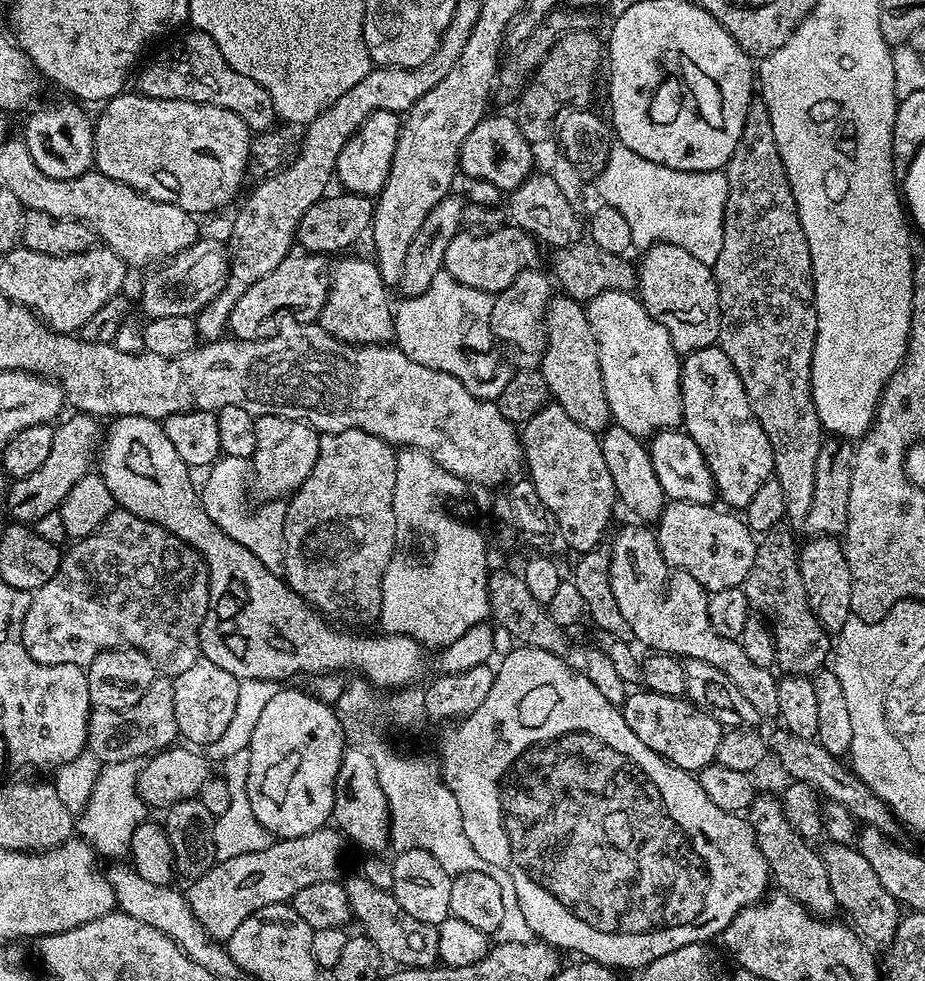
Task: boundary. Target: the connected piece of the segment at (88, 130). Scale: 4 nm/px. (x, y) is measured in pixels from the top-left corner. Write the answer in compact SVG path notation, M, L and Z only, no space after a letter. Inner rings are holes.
M71 99L64 100L50 105L49 108L37 107L29 111L22 133L24 144L30 150L30 158L34 158L34 166L38 166L38 170L42 170L46 178L59 180L78 178L94 168L93 117L88 117Z

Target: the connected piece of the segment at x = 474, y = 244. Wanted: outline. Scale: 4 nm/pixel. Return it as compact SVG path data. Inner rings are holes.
M496 226L485 236L471 236L468 230L461 230L446 248L444 271L449 272L462 286L470 286L474 290L493 294L506 290L506 286L535 269L540 260L541 245L536 237L523 232L515 226Z

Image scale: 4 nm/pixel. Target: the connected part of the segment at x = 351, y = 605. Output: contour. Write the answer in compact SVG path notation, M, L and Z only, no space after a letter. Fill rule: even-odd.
M351 428L350 430L342 430L341 432L325 432L320 438L320 453L318 458L314 462L314 466L310 470L310 474L307 478L300 483L299 488L292 493L290 499L287 501L284 510L284 566L282 569L283 579L288 581L288 585L305 600L309 606L315 608L321 616L327 618L332 622L339 622L344 626L352 626L348 624L368 624L379 621L380 619L380 607L382 606L382 588L383 588L383 575L386 574L387 567L390 566L392 555L395 553L395 522L394 522L394 478L396 477L396 457L398 455L397 449L393 445L386 443L382 438L378 438L374 434L366 434L366 430L358 430L357 428Z

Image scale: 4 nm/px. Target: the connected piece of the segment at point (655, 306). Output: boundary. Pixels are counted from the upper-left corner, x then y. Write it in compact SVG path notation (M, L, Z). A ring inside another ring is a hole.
M654 244L643 253L643 256L644 261L639 261L638 264L638 299L644 303L644 309L650 314L650 318L654 318L654 322L661 324L666 330L666 334L670 334L670 342L674 342L676 351L681 354L713 347L720 339L720 295L716 285L715 271L709 265L698 262L698 258L694 258L694 254L690 254L687 250L682 250L680 246L674 246L673 244Z

